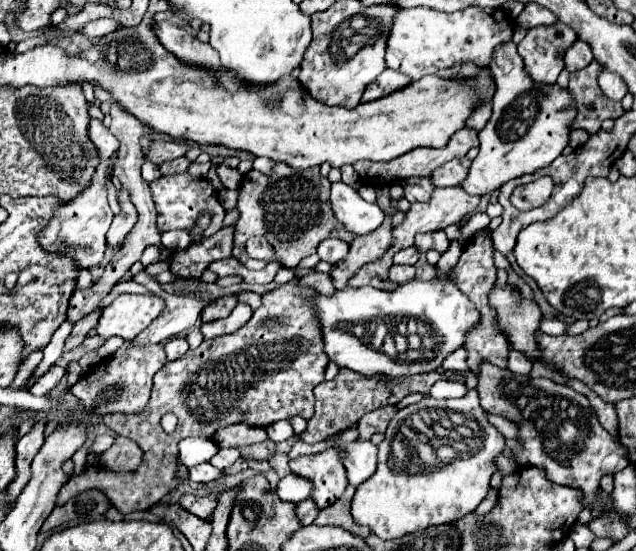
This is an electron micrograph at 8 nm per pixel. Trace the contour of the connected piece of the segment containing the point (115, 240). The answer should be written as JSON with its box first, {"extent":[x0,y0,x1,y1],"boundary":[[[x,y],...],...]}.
{"extent":[108,190,136,250],"boundary":[[[122,190],[120,196],[120,206],[122,206],[122,214],[118,214],[108,230],[108,246],[118,250],[122,240],[126,238],[126,234],[130,232],[130,228],[136,224],[136,212],[134,212],[134,204],[130,204],[128,192]]]}

